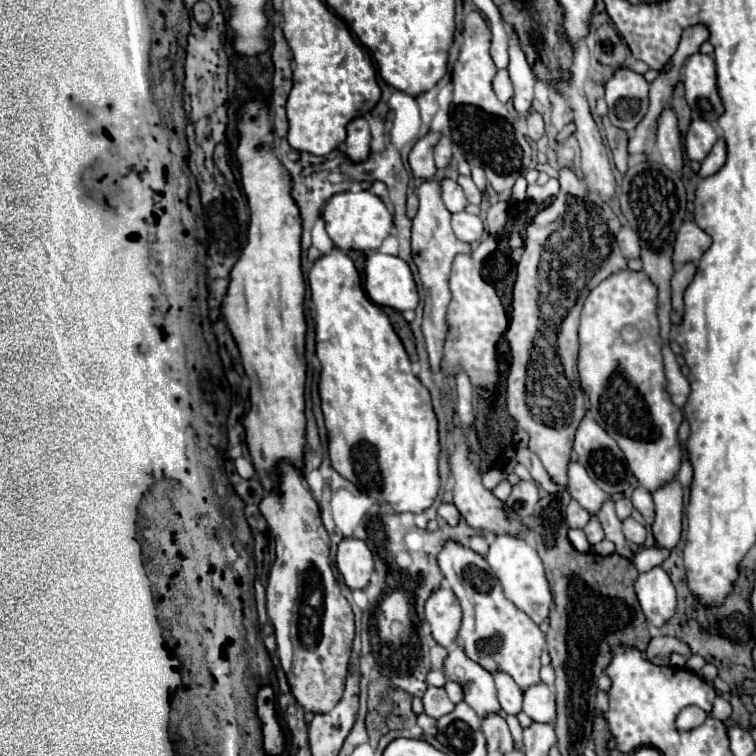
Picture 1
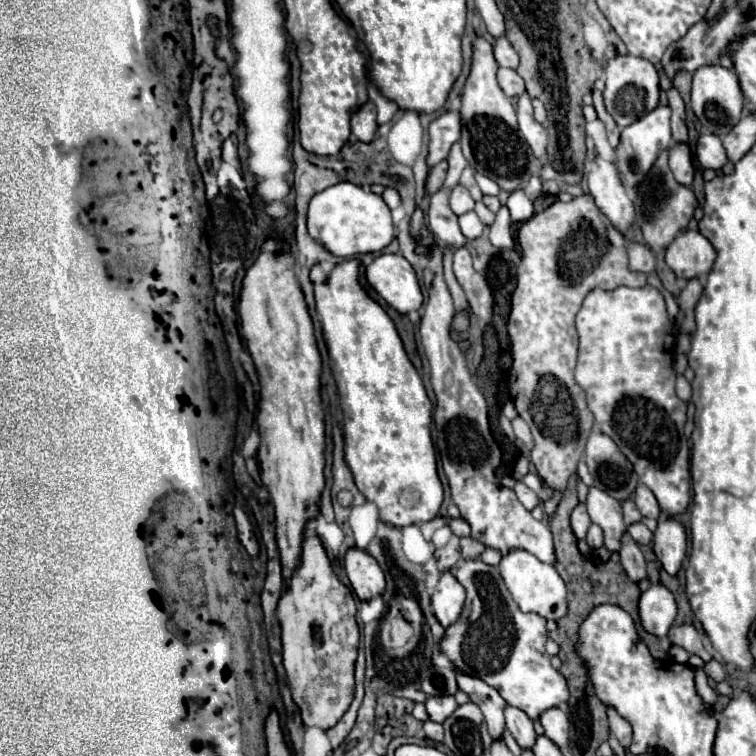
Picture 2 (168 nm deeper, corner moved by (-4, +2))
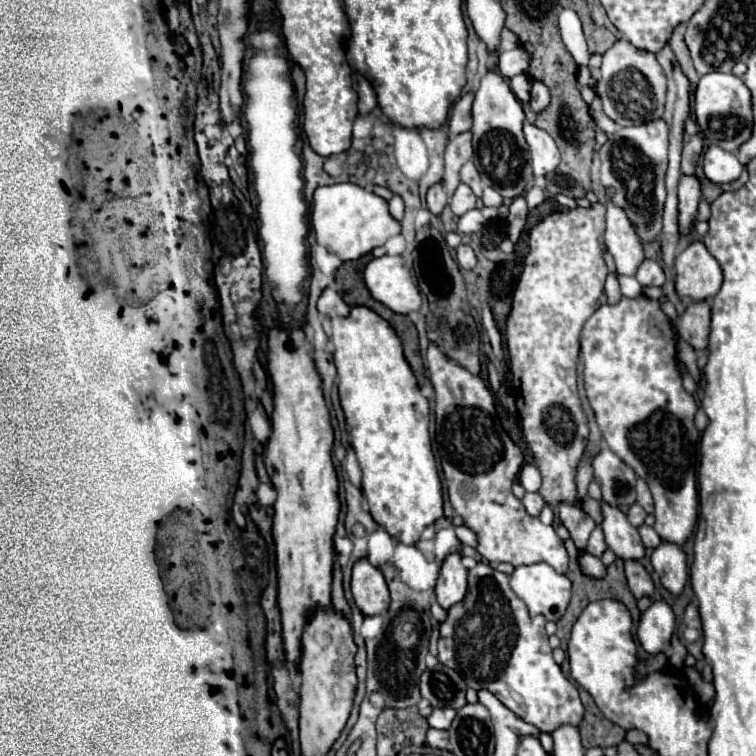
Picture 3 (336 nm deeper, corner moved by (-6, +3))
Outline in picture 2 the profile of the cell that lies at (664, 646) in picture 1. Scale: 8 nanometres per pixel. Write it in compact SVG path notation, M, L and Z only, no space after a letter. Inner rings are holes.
M680 625L680 627L672 627L668 633L668 639L672 645L684 647L690 655L698 655L704 661L710 661L712 655L704 649L702 645L702 635L692 627L692 625Z

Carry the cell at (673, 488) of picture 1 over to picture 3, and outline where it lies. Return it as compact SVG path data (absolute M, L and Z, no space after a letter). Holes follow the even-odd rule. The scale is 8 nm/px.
M662 542L654 554L652 554L652 566L660 576L662 586L674 594L680 596L686 580L688 580L688 572L686 572L686 556L682 552L680 546L674 546L670 542Z

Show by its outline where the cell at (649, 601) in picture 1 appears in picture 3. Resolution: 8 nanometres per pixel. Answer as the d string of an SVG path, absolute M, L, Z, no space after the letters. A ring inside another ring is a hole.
M654 602L640 620L638 640L648 654L660 654L670 648L674 632L674 612L666 602Z

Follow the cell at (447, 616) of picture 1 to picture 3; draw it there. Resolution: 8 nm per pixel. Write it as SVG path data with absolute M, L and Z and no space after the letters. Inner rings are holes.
M452 552L446 556L440 568L440 576L436 582L436 600L444 610L458 604L466 594L468 570L462 566L460 558L460 552Z

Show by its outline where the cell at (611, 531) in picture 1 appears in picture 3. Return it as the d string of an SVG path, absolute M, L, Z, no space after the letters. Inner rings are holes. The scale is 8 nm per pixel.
M634 560L626 562L626 578L628 578L628 586L636 598L654 596L654 584L652 584L646 568L640 562L634 562Z

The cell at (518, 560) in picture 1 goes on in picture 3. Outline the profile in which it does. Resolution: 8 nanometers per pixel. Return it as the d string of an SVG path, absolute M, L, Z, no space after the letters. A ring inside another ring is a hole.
M544 562L530 564L530 566L518 566L514 574L510 576L510 586L516 592L516 596L524 600L532 616L542 614L546 620L558 622L562 614L566 612L566 606L570 604L570 580L564 574L558 574L552 566Z

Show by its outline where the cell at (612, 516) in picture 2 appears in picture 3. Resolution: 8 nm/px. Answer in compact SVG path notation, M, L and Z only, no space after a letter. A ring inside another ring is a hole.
M602 502L602 530L606 536L608 548L622 560L642 560L646 554L646 548L640 540L638 530L628 522L626 514L622 514L616 506L610 506Z

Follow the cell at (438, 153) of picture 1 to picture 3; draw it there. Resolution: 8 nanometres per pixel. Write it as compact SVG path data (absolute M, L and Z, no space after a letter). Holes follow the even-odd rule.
M434 184L434 186L428 190L426 200L428 200L428 210L430 210L434 216L440 216L442 210L444 210L444 206L448 204L448 194L446 194L446 190L444 190L442 184Z

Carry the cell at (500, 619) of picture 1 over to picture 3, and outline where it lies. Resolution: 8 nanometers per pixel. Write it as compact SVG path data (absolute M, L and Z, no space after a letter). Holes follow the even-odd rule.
M476 564L468 572L468 594L462 602L448 610L444 622L440 622L438 660L442 652L442 664L456 670L464 682L474 690L492 692L508 710L528 724L534 724L540 732L552 734L562 724L578 726L584 718L584 706L580 702L578 688L562 674L560 666L552 658L548 634L544 630L546 618L530 616L526 604L508 586L508 576L494 570L488 564Z

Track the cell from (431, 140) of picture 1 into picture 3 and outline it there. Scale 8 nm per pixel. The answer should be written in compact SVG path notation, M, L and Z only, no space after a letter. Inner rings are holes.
M468 92L464 94L452 108L452 116L448 120L448 126L450 126L450 136L456 136L456 134L462 134L466 130L472 128L472 100L474 100L474 94Z

